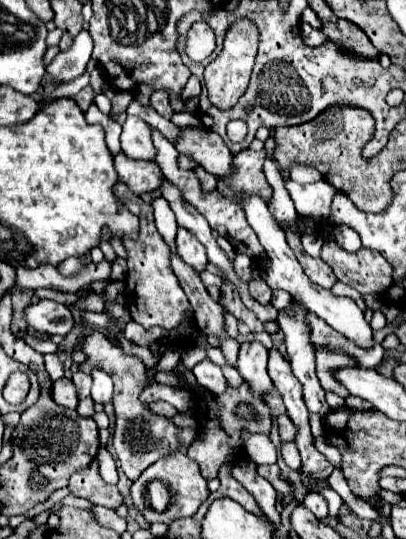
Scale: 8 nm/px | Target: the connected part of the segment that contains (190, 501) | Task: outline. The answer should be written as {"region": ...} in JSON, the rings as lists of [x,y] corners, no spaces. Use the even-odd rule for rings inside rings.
{"region":[[[180,451],[170,453],[168,457],[158,459],[154,465],[150,465],[150,467],[140,475],[138,481],[162,481],[162,483],[168,485],[170,491],[172,491],[172,497],[170,497],[170,503],[168,503],[166,511],[162,511],[162,513],[156,513],[156,511],[152,511],[152,509],[150,509],[150,511],[148,511],[148,509],[142,511],[148,521],[172,523],[174,519],[180,519],[180,517],[192,517],[192,515],[198,511],[198,507],[206,501],[206,497],[208,497],[208,493],[210,493],[208,487],[206,487],[206,479],[200,475],[198,463],[192,461],[188,455],[184,455],[184,453],[180,453]]]}

